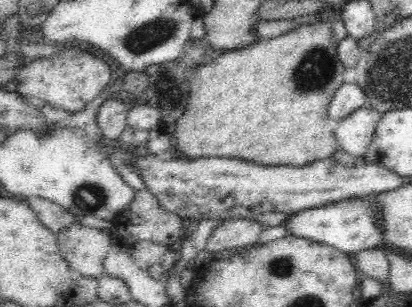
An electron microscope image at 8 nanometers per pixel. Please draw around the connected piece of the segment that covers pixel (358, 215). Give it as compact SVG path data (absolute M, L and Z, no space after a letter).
M355 197L288 215L283 225L286 228L286 236L303 237L309 241L323 243L353 257L365 249L382 247L383 231L377 213L377 207L372 203L371 197Z

